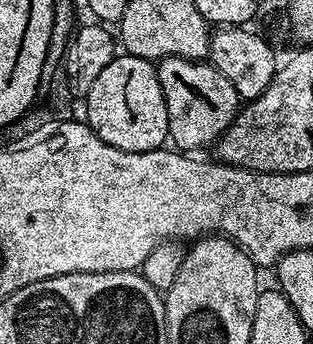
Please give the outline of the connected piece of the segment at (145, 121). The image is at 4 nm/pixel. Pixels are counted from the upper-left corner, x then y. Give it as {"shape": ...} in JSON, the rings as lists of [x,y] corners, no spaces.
{"shape":[[[116,55],[109,67],[105,67],[105,71],[93,79],[85,101],[86,124],[105,143],[134,153],[164,148],[168,140],[167,108],[159,82],[159,70],[152,62],[130,55]]]}

